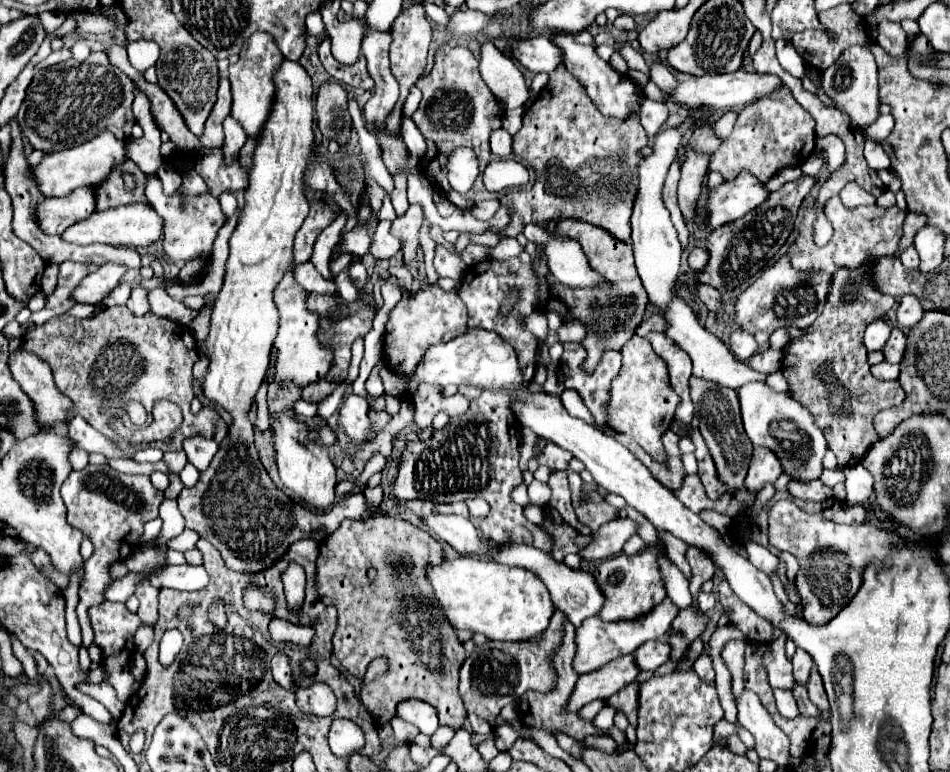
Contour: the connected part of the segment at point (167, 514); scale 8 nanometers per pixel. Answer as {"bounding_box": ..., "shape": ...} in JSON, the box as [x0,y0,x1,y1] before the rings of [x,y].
{"bounding_box":[156,498,184,550],"shape":[[[164,498],[164,502],[160,504],[160,518],[164,520],[164,526],[162,526],[160,538],[156,540],[156,546],[160,550],[166,550],[166,542],[170,538],[182,534],[182,530],[184,530],[184,520],[182,520],[182,514],[174,498]]]}

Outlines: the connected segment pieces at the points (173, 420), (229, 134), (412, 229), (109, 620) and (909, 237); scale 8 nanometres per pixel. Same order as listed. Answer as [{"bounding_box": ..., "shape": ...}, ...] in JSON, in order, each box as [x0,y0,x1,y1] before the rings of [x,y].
[{"bounding_box":[112,400,182,442],"shape":[[[160,400],[154,410],[152,410],[152,424],[142,428],[142,430],[128,430],[124,428],[118,420],[112,422],[112,426],[128,440],[128,442],[144,442],[144,440],[164,440],[168,438],[174,428],[180,426],[180,420],[182,420],[182,414],[180,414],[180,408],[168,400]]]},{"bounding_box":[222,116,248,164],"shape":[[[232,116],[226,118],[224,132],[226,132],[226,140],[224,140],[224,146],[222,146],[224,162],[232,164],[232,160],[240,154],[240,148],[246,144],[248,136],[246,136],[246,132],[242,132],[242,126]]]},{"bounding_box":[392,206,422,264],"shape":[[[410,206],[408,212],[392,222],[392,234],[400,240],[404,252],[404,264],[408,264],[418,248],[418,232],[422,226],[422,208]]]},{"bounding_box":[90,602,142,702],"shape":[[[102,602],[98,606],[92,606],[90,608],[90,620],[92,620],[92,628],[94,628],[94,644],[102,650],[104,682],[114,686],[120,702],[126,702],[132,694],[132,682],[134,682],[134,676],[130,674],[130,660],[136,652],[134,634],[140,628],[142,620],[138,618],[138,614],[132,614],[120,602]]]},{"bounding_box":[896,212,926,256],"shape":[[[908,212],[906,220],[904,220],[904,236],[902,236],[902,240],[900,240],[900,248],[898,248],[896,256],[898,256],[904,248],[912,246],[914,232],[916,232],[918,228],[922,228],[924,224],[926,224],[926,216],[922,216],[922,214],[918,214],[918,212]]]}]

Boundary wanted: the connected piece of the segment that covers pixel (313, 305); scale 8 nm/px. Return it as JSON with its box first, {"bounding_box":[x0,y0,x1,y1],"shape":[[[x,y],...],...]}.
{"bounding_box":[302,294,374,402],"shape":[[[308,294],[308,308],[316,310],[320,314],[320,328],[324,328],[320,332],[320,340],[326,342],[328,346],[332,346],[334,350],[334,368],[328,372],[328,376],[316,384],[310,384],[304,388],[302,396],[306,402],[322,402],[326,396],[330,396],[336,386],[348,376],[348,366],[350,366],[350,348],[352,342],[358,336],[364,336],[370,332],[372,328],[372,320],[374,320],[374,310],[368,304],[350,304],[346,300],[342,300],[340,296],[320,296],[320,294]]]}

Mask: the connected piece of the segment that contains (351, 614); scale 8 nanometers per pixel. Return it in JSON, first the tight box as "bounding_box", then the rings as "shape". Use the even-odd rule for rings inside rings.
{"bounding_box":[316,514,466,730],"shape":[[[390,514],[372,516],[372,518],[368,518],[366,522],[344,520],[342,526],[340,526],[334,534],[330,534],[328,538],[324,538],[322,544],[320,544],[318,572],[316,572],[318,594],[320,594],[320,598],[322,598],[324,604],[332,604],[332,606],[336,606],[336,610],[338,610],[338,628],[336,628],[334,640],[332,640],[332,644],[334,644],[334,654],[338,656],[340,664],[342,664],[350,674],[358,676],[360,680],[362,680],[362,676],[364,676],[364,668],[368,668],[368,664],[370,664],[376,656],[386,658],[386,660],[388,660],[388,666],[390,666],[386,674],[382,674],[382,676],[378,676],[374,682],[366,684],[366,690],[360,690],[360,700],[362,700],[364,708],[372,714],[372,718],[374,718],[378,724],[386,724],[386,722],[394,716],[394,710],[396,710],[396,706],[398,706],[402,700],[406,700],[406,698],[418,698],[418,700],[424,700],[424,702],[428,702],[430,706],[436,708],[442,726],[450,726],[452,730],[460,730],[460,728],[464,726],[466,708],[464,708],[464,702],[462,702],[460,692],[458,692],[458,672],[460,672],[460,668],[462,668],[462,664],[464,664],[464,658],[466,658],[464,646],[458,642],[454,628],[450,628],[450,624],[446,624],[446,618],[442,616],[442,610],[438,608],[438,604],[434,604],[434,594],[430,592],[430,584],[426,584],[426,564],[440,564],[440,562],[444,560],[442,556],[444,556],[444,552],[442,552],[440,542],[438,542],[436,538],[432,538],[432,534],[430,534],[428,530],[424,530],[424,528],[420,528],[420,526],[414,526],[414,524],[410,524],[410,522],[406,522],[406,520],[398,518],[398,516],[390,516]],[[368,568],[378,568],[378,584],[370,584],[370,580],[366,580]]]}

